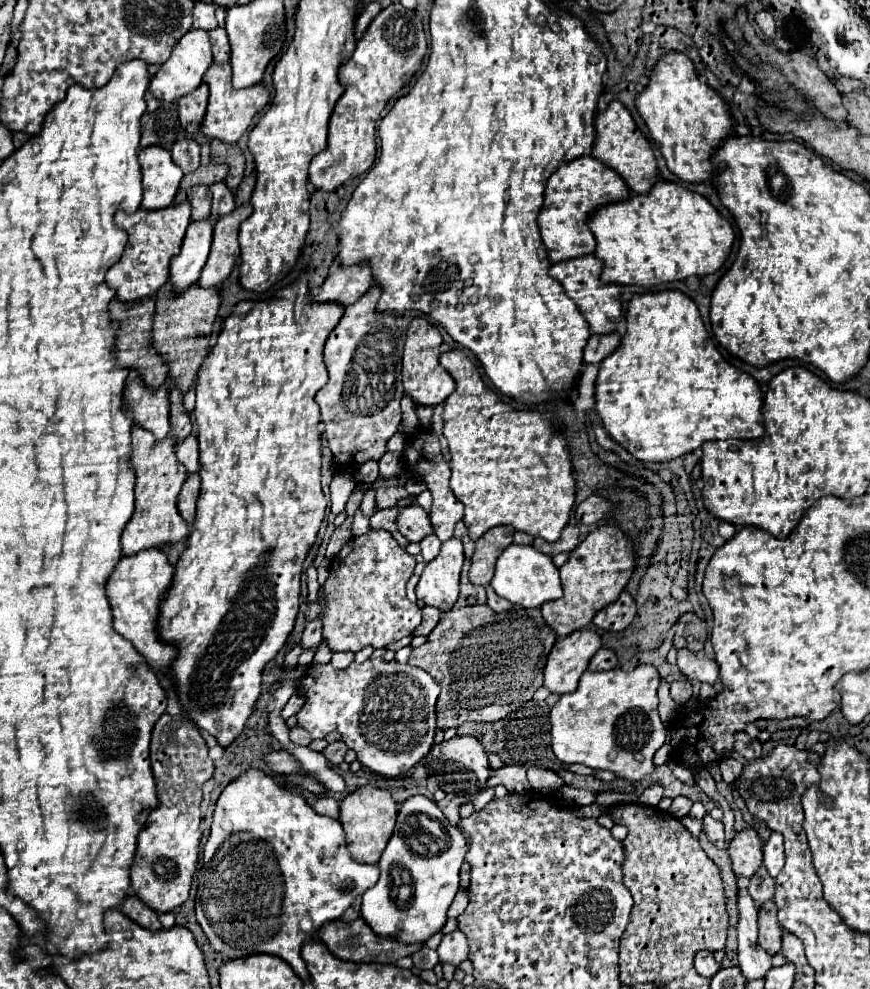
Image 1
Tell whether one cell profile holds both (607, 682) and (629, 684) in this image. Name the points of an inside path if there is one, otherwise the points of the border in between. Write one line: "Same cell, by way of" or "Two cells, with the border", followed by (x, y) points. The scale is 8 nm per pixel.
Same cell, by way of (619, 688)

